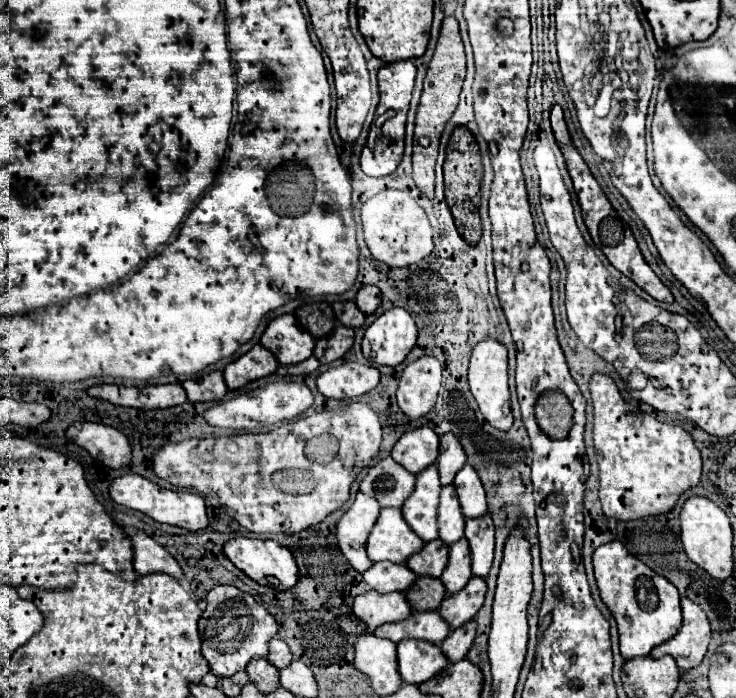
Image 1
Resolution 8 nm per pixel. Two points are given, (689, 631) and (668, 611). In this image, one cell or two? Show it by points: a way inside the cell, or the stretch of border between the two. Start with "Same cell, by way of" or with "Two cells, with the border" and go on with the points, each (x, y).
Two cells, with the border (650, 655), (652, 648), (666, 643), (666, 640), (669, 640), (678, 633), (683, 620), (681, 597)

